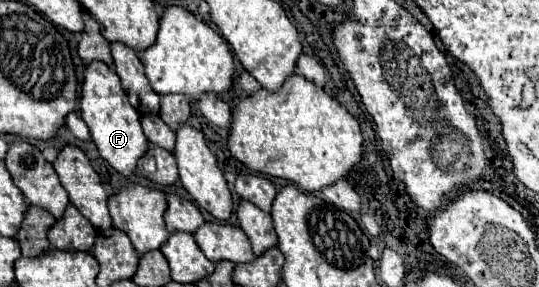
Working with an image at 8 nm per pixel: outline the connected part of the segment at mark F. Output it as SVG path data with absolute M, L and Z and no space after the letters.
M93 62L85 68L85 82L79 100L81 118L91 130L91 140L95 142L103 160L107 160L121 176L129 178L137 170L139 158L147 152L149 142L141 130L141 114L129 104L127 94L121 88L119 76L113 68L103 62Z

